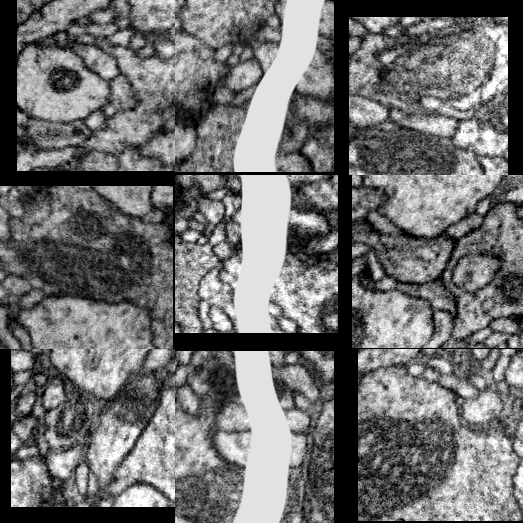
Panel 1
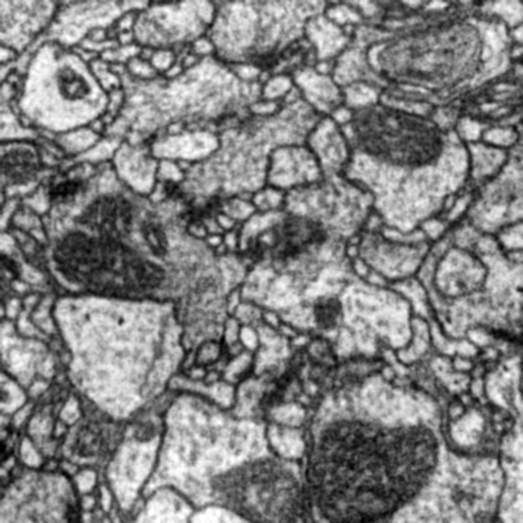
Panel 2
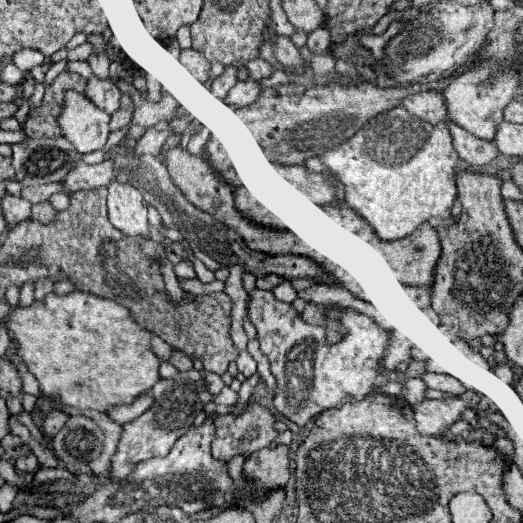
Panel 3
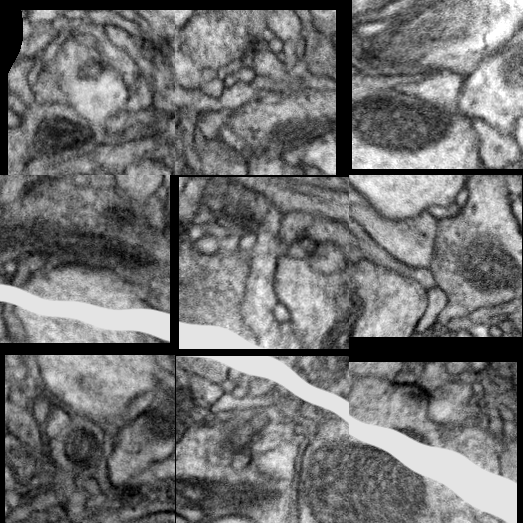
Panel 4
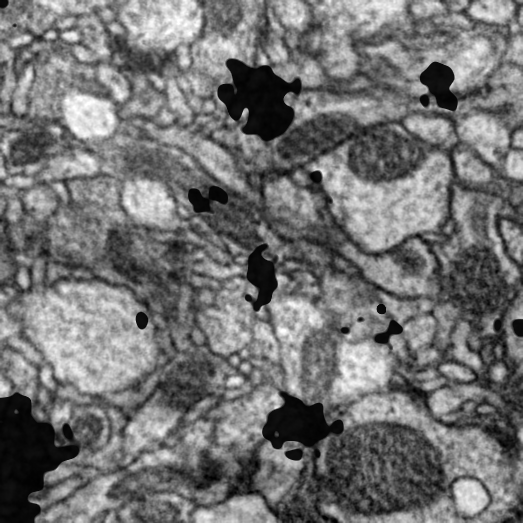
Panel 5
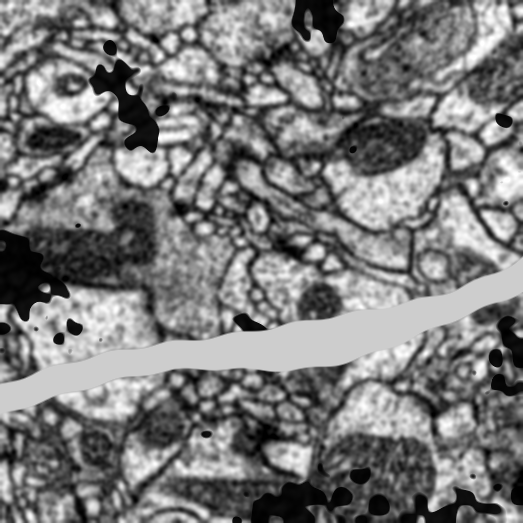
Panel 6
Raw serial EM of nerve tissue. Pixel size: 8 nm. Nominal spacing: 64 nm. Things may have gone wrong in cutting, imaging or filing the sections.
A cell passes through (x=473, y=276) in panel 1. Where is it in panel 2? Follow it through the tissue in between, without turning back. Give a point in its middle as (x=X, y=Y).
(x=457, y=273)

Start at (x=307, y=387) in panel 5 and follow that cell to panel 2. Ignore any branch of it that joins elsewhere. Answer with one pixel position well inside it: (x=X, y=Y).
(x=305, y=275)

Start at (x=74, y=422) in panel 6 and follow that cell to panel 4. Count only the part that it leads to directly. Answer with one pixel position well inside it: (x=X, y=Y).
(x=60, y=420)

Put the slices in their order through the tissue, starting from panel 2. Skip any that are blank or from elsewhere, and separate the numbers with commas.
2, 1, 6, 4, 3, 5

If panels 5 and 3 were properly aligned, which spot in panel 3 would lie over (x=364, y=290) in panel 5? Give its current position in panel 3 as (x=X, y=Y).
(x=341, y=302)

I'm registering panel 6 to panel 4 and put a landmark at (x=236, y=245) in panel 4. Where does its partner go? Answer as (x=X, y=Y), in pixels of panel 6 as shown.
(x=224, y=234)

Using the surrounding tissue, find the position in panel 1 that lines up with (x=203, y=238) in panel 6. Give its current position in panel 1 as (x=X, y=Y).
(x=183, y=246)

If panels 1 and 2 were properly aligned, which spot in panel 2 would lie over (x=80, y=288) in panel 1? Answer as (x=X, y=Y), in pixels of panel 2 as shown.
(x=101, y=281)

